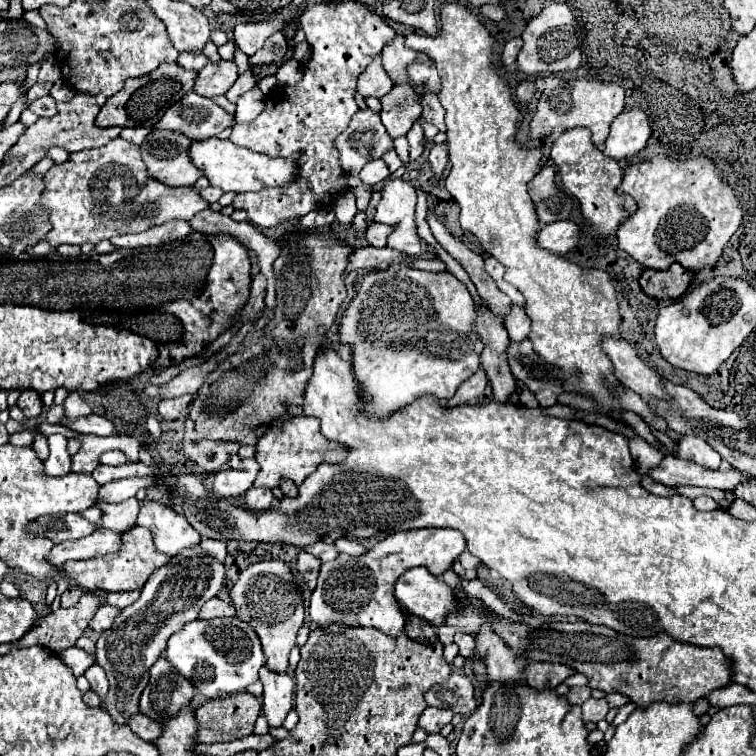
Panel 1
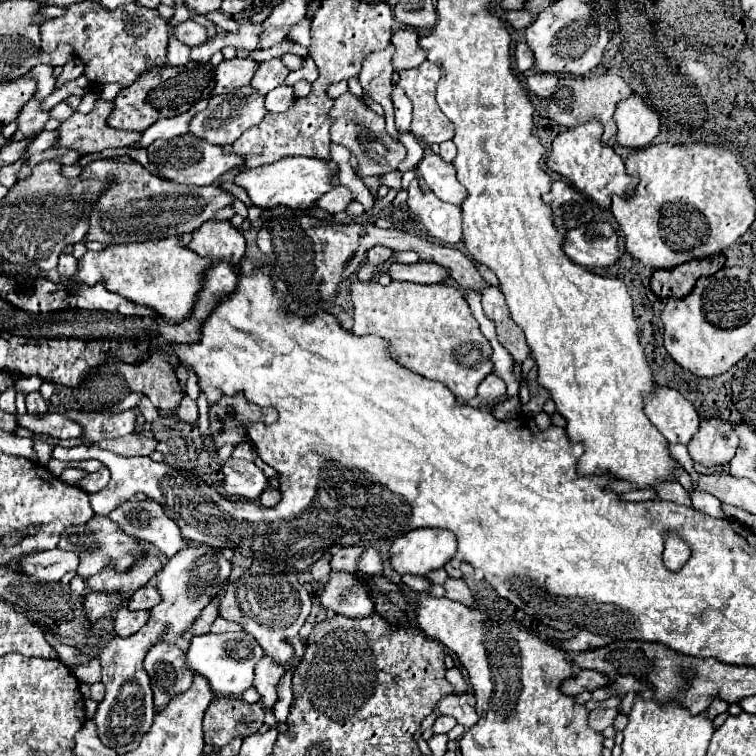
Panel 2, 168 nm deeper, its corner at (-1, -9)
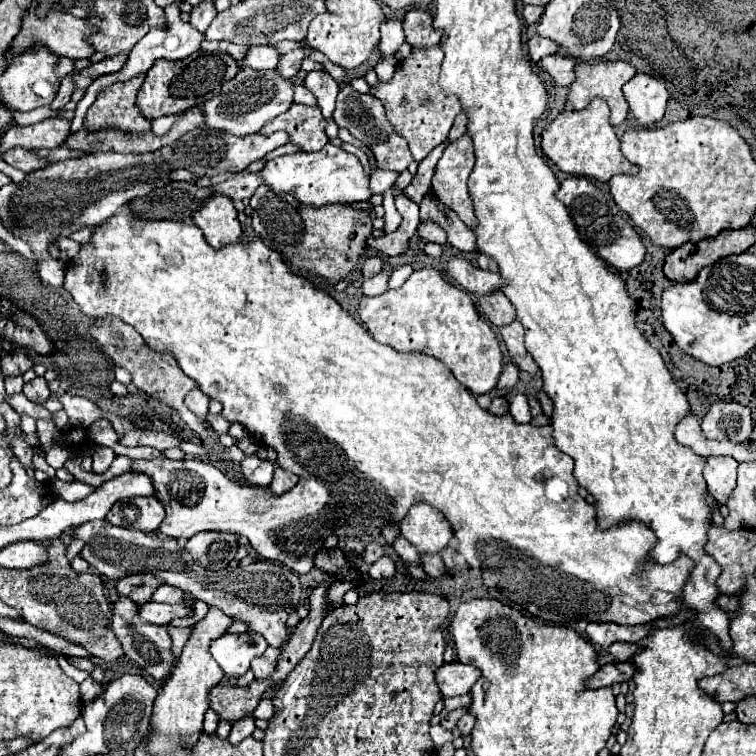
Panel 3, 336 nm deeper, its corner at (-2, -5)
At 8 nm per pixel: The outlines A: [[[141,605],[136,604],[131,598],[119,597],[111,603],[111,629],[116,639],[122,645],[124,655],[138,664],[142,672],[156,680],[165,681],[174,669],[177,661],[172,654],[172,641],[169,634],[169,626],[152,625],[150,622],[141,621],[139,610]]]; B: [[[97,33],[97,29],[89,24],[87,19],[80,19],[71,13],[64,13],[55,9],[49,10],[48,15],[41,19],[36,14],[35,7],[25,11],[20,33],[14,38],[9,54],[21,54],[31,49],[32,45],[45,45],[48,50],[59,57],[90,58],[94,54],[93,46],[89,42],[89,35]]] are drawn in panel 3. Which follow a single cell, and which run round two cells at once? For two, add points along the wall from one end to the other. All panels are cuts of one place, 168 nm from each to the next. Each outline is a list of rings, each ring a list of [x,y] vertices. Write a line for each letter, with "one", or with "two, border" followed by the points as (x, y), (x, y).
A: one
B: one

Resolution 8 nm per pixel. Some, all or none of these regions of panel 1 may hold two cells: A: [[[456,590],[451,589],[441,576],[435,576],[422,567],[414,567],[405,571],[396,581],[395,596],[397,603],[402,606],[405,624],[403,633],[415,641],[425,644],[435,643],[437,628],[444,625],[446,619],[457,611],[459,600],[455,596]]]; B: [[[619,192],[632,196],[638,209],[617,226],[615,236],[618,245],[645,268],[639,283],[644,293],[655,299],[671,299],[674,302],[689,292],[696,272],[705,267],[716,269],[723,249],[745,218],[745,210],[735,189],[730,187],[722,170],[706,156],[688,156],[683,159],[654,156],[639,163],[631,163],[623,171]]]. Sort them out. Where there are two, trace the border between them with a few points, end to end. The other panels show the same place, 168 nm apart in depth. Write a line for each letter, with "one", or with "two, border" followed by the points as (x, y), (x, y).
A: two, border (403, 609), (429, 621), (436, 628)
B: two, border (645, 268), (663, 269), (673, 262), (679, 262), (695, 273)

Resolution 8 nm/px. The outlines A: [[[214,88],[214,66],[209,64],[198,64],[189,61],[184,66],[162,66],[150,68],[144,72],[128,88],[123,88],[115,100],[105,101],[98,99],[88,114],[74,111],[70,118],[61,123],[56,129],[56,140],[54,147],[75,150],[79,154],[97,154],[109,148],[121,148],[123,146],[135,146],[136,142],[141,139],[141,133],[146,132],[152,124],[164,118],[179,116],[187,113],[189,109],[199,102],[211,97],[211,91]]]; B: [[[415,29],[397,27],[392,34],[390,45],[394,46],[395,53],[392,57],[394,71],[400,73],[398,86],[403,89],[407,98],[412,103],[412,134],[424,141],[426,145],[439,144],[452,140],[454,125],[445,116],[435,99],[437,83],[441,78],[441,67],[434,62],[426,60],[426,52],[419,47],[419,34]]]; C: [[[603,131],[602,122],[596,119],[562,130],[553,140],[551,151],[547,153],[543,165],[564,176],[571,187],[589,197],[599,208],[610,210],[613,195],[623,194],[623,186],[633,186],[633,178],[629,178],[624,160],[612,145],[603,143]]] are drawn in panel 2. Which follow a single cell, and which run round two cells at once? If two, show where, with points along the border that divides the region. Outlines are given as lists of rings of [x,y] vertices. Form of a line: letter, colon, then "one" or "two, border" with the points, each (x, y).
A: two, border (112, 101), (111, 111), (106, 119), (106, 123), (110, 127), (134, 130), (140, 133)
B: two, border (425, 61), (416, 66), (402, 69), (399, 72)
C: one

